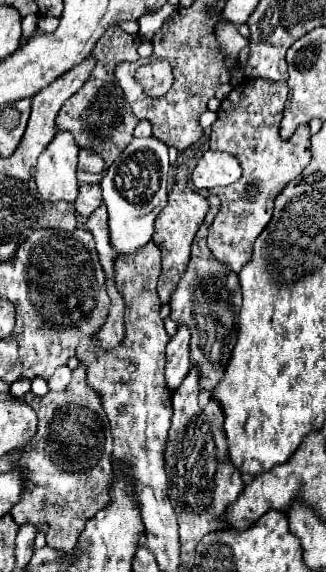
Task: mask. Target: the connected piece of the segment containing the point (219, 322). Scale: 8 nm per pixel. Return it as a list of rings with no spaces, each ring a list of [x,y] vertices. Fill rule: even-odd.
[[[207,195],[209,213],[205,215],[203,225],[199,227],[193,245],[191,259],[187,271],[181,275],[173,295],[171,295],[171,319],[177,325],[187,325],[191,331],[191,367],[199,371],[199,387],[205,391],[213,391],[219,381],[223,381],[225,367],[229,363],[231,351],[237,343],[239,333],[239,309],[241,309],[241,283],[237,273],[233,273],[227,265],[219,263],[209,247],[207,247],[207,231],[213,223],[213,217],[219,209],[219,197]]]

